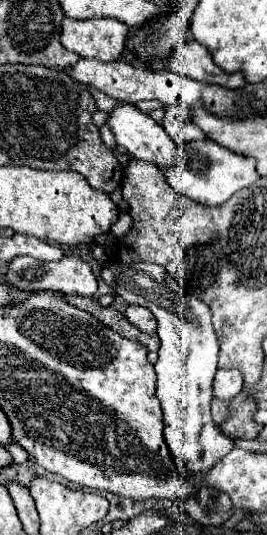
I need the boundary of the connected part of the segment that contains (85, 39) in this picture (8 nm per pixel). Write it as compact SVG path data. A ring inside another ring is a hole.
M63 19L61 45L81 57L97 61L115 61L123 47L129 29L117 19Z

